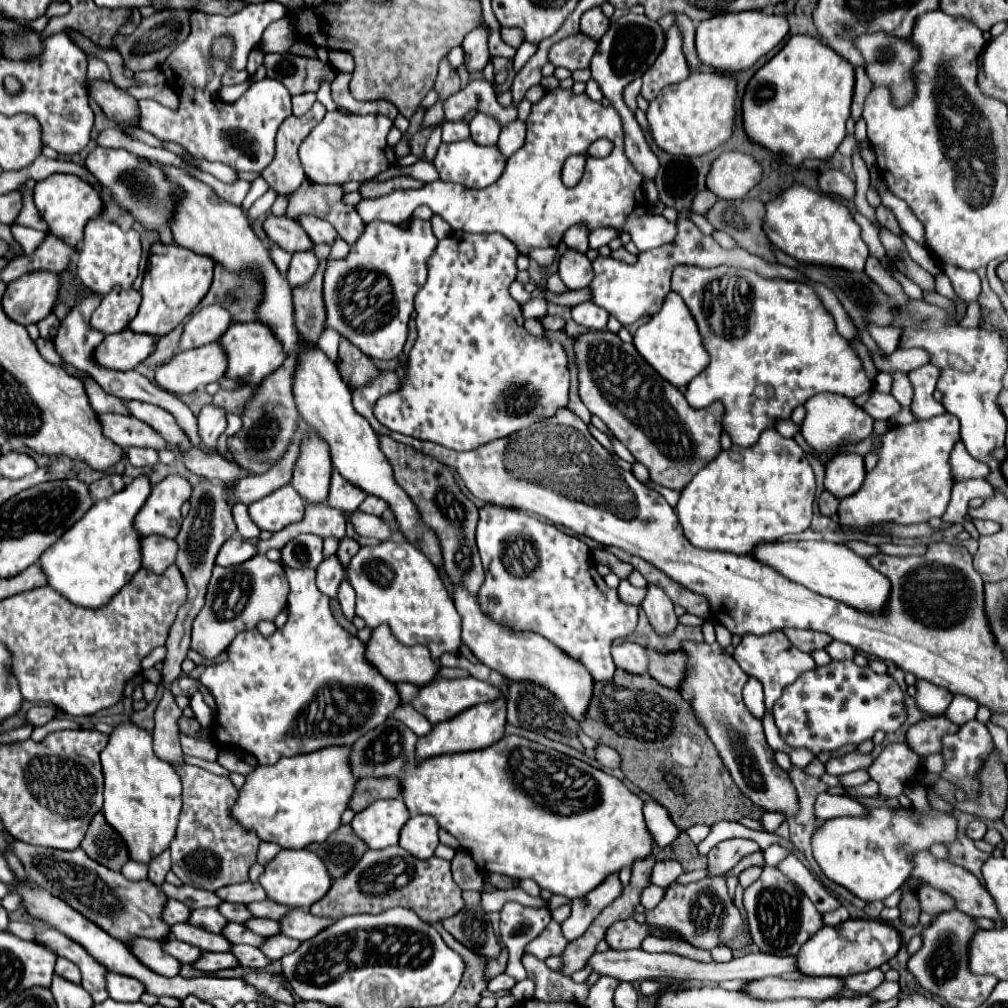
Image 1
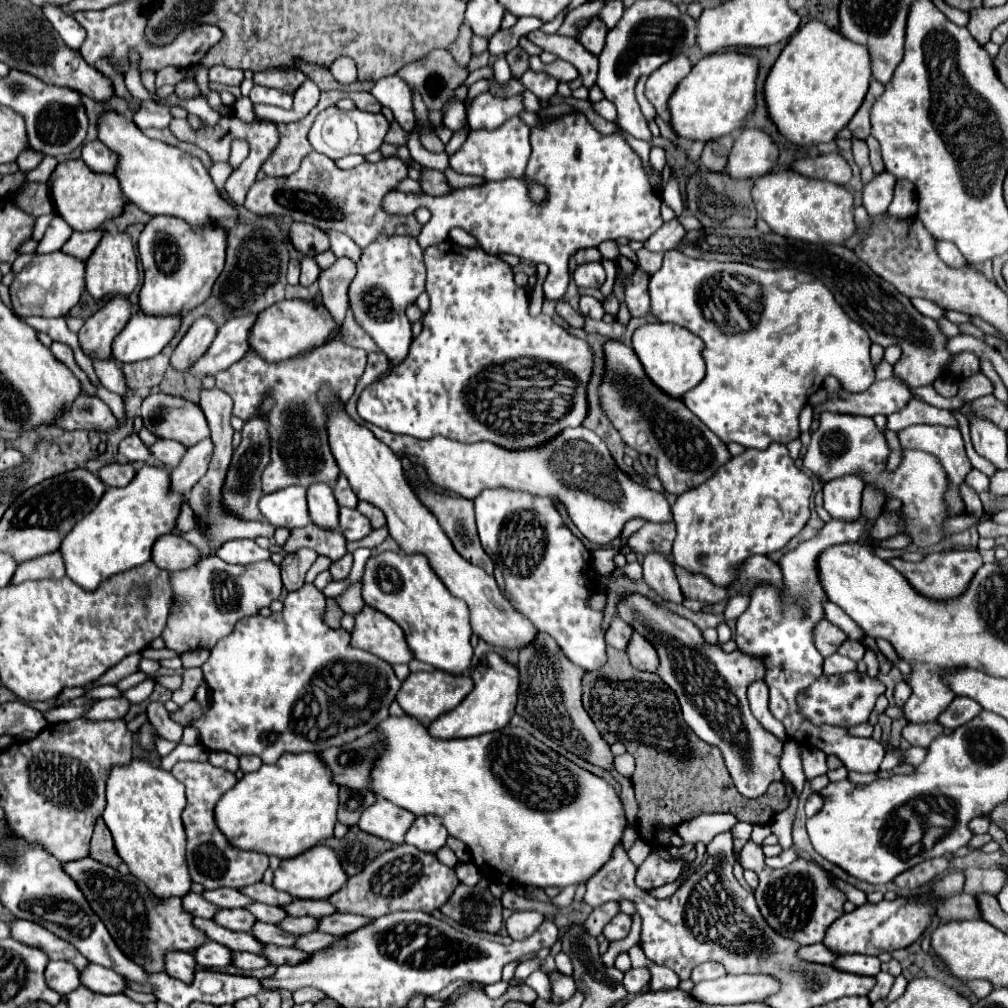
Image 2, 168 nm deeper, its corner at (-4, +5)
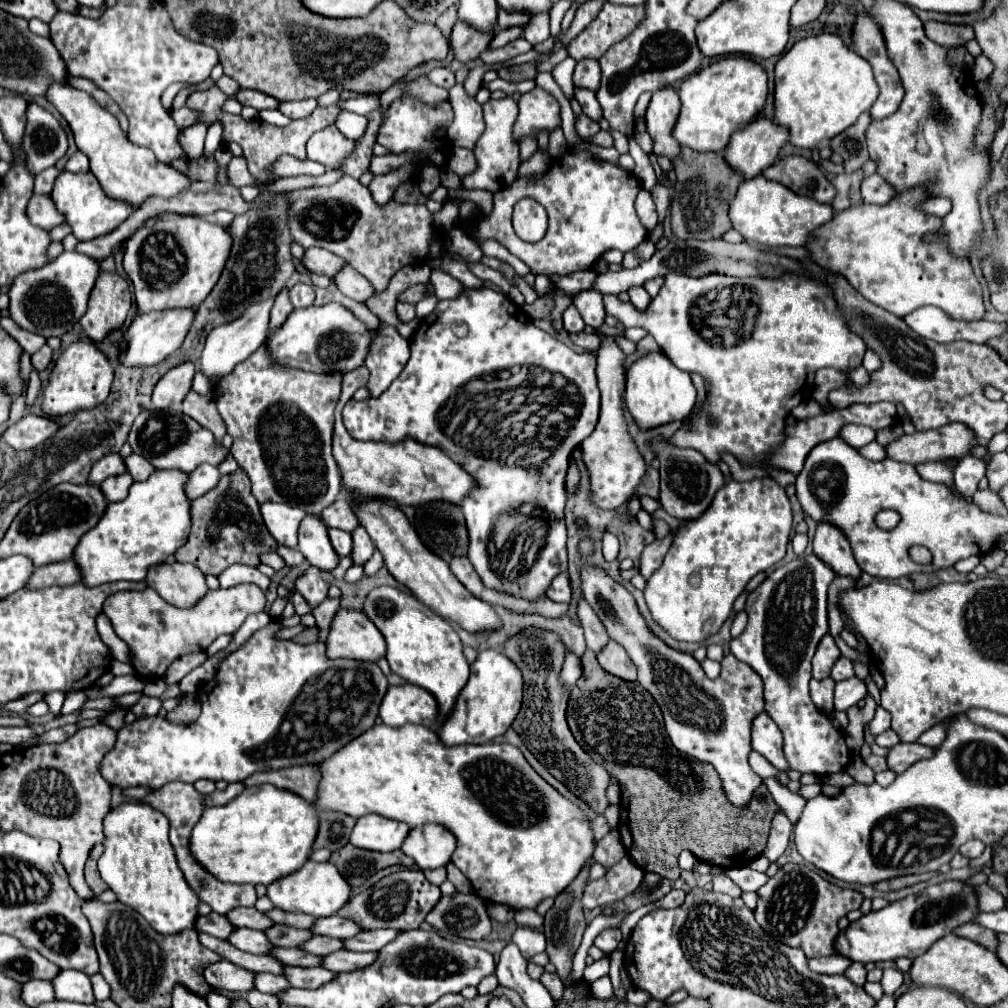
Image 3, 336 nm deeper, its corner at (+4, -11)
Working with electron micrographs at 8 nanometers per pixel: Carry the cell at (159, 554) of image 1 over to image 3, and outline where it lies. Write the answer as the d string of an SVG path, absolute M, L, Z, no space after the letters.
M178 562L160 564L160 566L150 568L148 576L146 576L146 586L154 588L168 604L172 604L176 608L194 608L200 602L200 598L204 596L204 592L208 592L204 574L192 564L178 564Z

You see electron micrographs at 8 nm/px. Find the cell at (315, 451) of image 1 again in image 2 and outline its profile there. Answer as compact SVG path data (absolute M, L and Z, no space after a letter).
M312 484L308 488L308 510L312 522L322 528L338 528L338 504L328 484Z

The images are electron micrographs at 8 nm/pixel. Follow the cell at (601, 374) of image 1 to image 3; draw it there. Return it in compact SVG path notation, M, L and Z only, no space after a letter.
M654 440L656 456L660 460L660 502L662 508L678 518L680 522L694 520L706 512L706 508L712 504L716 492L724 486L724 476L720 470L710 464L700 452L692 448L674 448L670 442Z

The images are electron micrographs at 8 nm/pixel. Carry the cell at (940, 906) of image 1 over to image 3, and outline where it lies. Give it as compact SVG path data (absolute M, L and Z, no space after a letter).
M968 922L968 924L958 926L954 930L954 934L962 936L962 938L968 938L968 940L972 940L976 944L982 944L990 952L996 952L996 948L998 948L998 936L996 936L996 932L992 932L988 928L982 928L976 922Z

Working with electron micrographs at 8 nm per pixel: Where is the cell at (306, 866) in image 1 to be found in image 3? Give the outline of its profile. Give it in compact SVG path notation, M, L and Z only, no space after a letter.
M308 860L300 870L272 882L268 886L266 896L280 910L304 912L304 914L312 914L316 918L324 918L324 916L336 914L342 908L342 904L346 904L350 900L350 892L352 892L350 884L340 876L340 872L330 862L318 864L318 862Z

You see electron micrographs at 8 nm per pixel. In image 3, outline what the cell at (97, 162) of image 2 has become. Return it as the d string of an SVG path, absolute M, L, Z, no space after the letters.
M76 152L70 156L70 160L66 162L66 170L68 172L88 172L90 166L88 166L88 156L82 154L82 152Z

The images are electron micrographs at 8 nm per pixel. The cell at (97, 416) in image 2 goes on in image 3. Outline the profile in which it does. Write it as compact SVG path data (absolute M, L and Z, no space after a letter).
M26 414L24 418L20 418L16 424L8 426L2 432L2 440L8 446L12 446L14 450L30 450L30 448L36 448L38 444L42 444L56 430L58 430L58 426L54 424L54 420Z

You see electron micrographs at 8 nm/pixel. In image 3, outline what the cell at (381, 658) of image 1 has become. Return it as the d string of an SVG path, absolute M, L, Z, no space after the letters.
M340 608L334 614L326 640L328 658L354 658L376 662L384 654L384 636L364 612Z

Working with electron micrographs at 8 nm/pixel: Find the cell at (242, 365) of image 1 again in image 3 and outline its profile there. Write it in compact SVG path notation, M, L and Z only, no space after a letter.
M330 302L324 306L310 306L302 310L294 310L284 328L278 328L270 338L268 346L272 348L272 356L282 366L308 370L308 372L350 372L364 364L368 356L368 348L376 336L376 330L370 330L362 320L358 320L350 310L346 310L338 302Z

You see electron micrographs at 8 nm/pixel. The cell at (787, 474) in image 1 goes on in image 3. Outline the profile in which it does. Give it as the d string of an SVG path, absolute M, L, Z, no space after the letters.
M756 478L752 482L730 480L716 492L710 508L700 518L682 524L662 566L648 578L644 598L654 622L674 640L704 642L728 620L734 600L744 592L746 584L758 572L766 572L784 558L792 530L792 510L786 492L772 478Z

